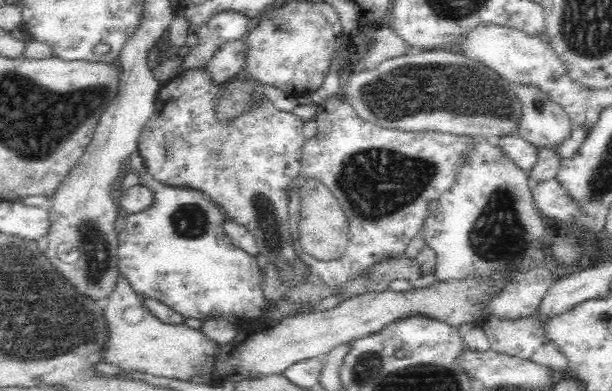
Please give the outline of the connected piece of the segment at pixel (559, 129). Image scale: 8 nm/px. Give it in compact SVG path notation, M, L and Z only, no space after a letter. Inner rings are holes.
M516 85L514 91L524 109L522 133L518 133L518 137L528 139L536 147L570 139L574 123L568 119L562 105L542 93L536 85Z

